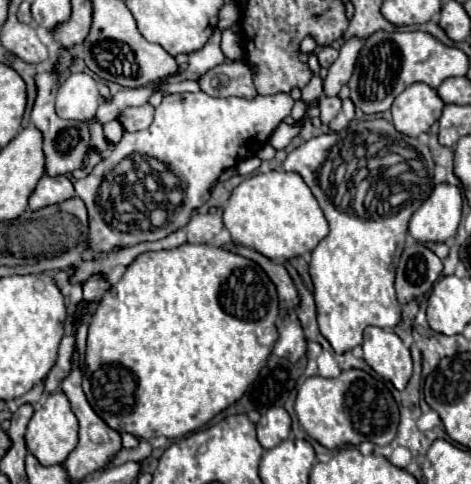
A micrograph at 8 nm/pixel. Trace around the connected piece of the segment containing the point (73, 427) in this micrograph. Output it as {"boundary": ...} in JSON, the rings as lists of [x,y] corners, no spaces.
{"boundary":[[[54,391],[34,411],[26,429],[26,447],[40,461],[40,465],[48,467],[48,465],[60,465],[76,447],[76,443],[78,443],[78,421],[70,409],[70,403],[66,401],[66,395],[62,391]]]}

